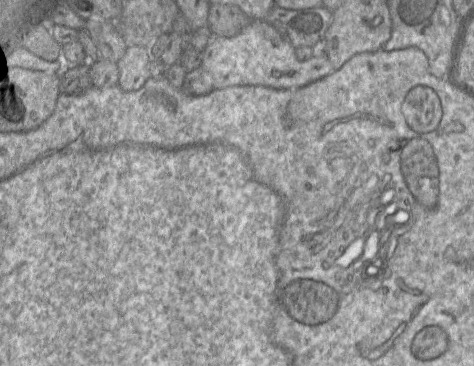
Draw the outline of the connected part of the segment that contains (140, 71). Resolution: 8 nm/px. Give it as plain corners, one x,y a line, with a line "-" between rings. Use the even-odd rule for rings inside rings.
127,47
124,56
116,64
119,70
118,86
124,91
136,91
150,78
146,47

